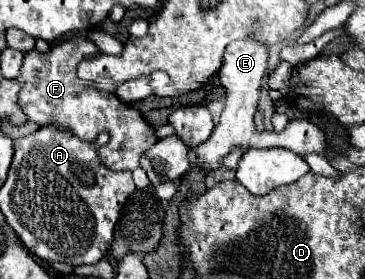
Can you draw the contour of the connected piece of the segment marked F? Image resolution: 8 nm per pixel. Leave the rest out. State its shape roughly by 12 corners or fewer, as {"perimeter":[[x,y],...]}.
{"perimeter":[[86,37],[24,53],[28,121],[94,141],[132,171],[158,137],[132,105],[82,83],[98,55]]}

